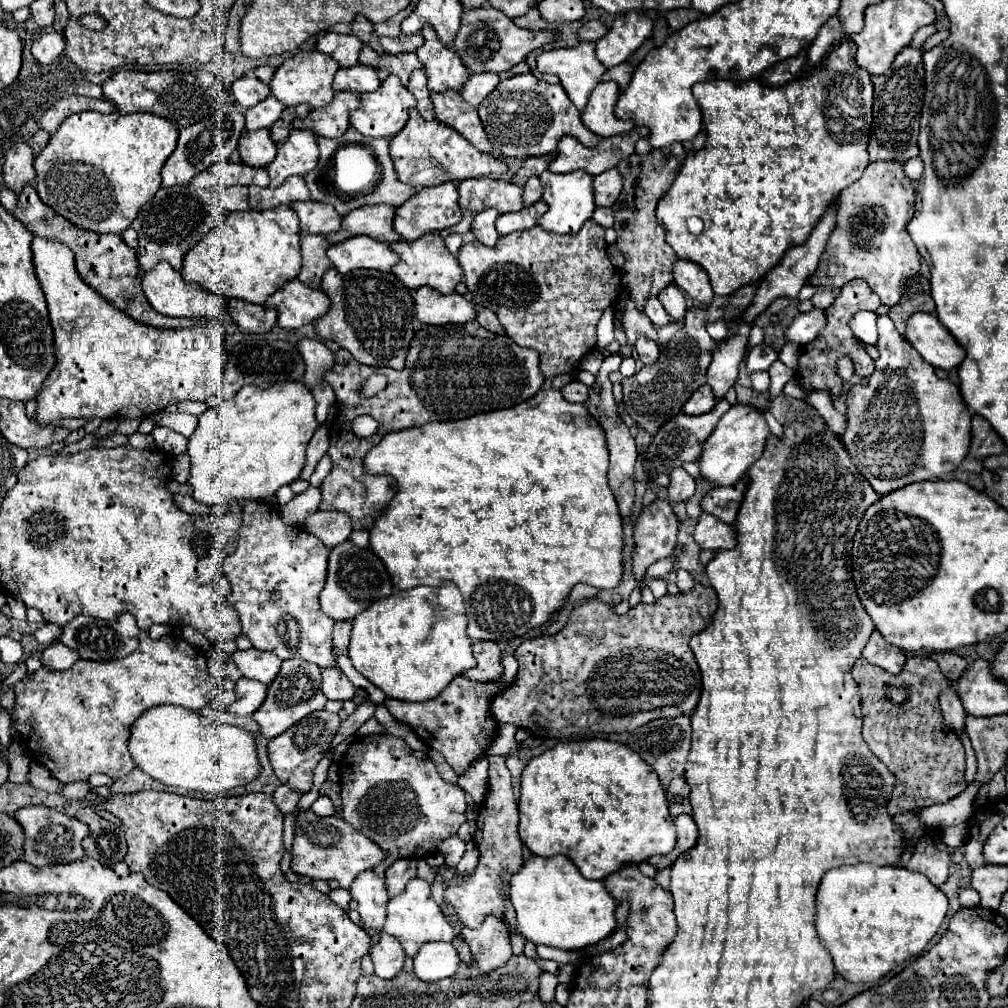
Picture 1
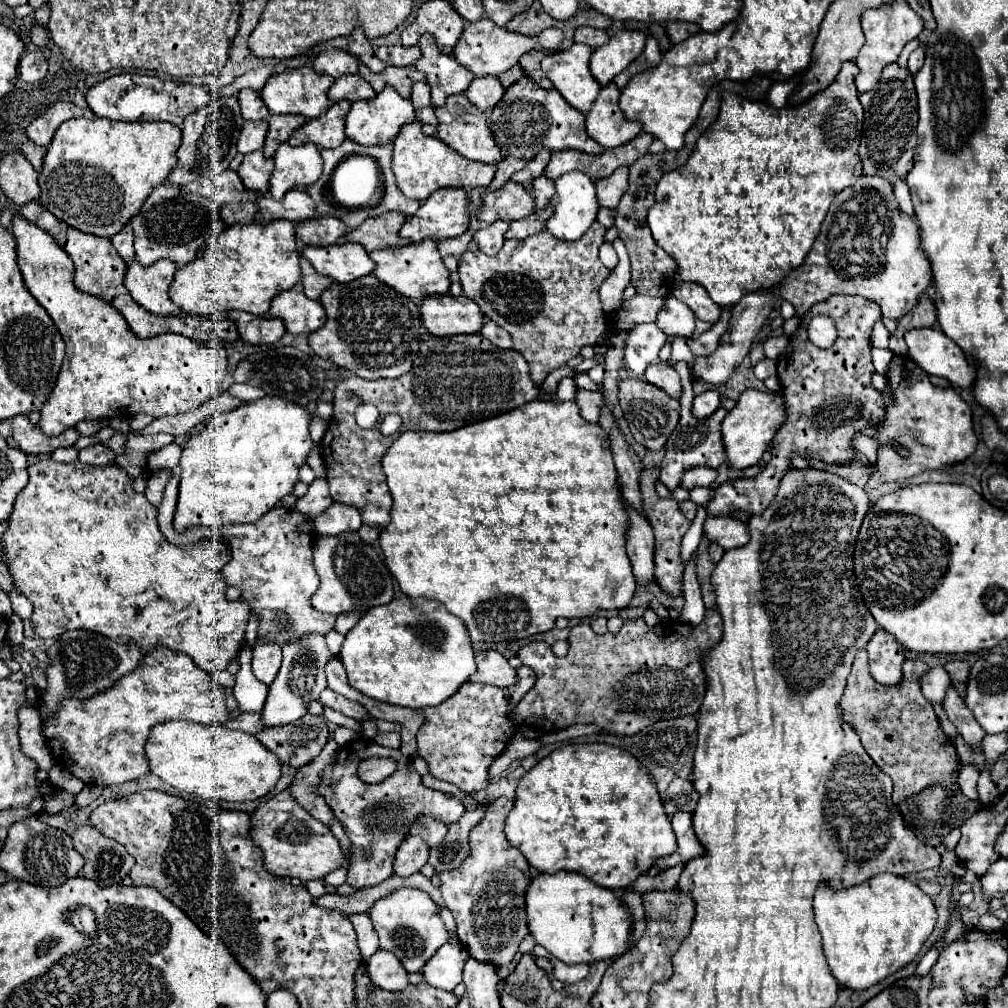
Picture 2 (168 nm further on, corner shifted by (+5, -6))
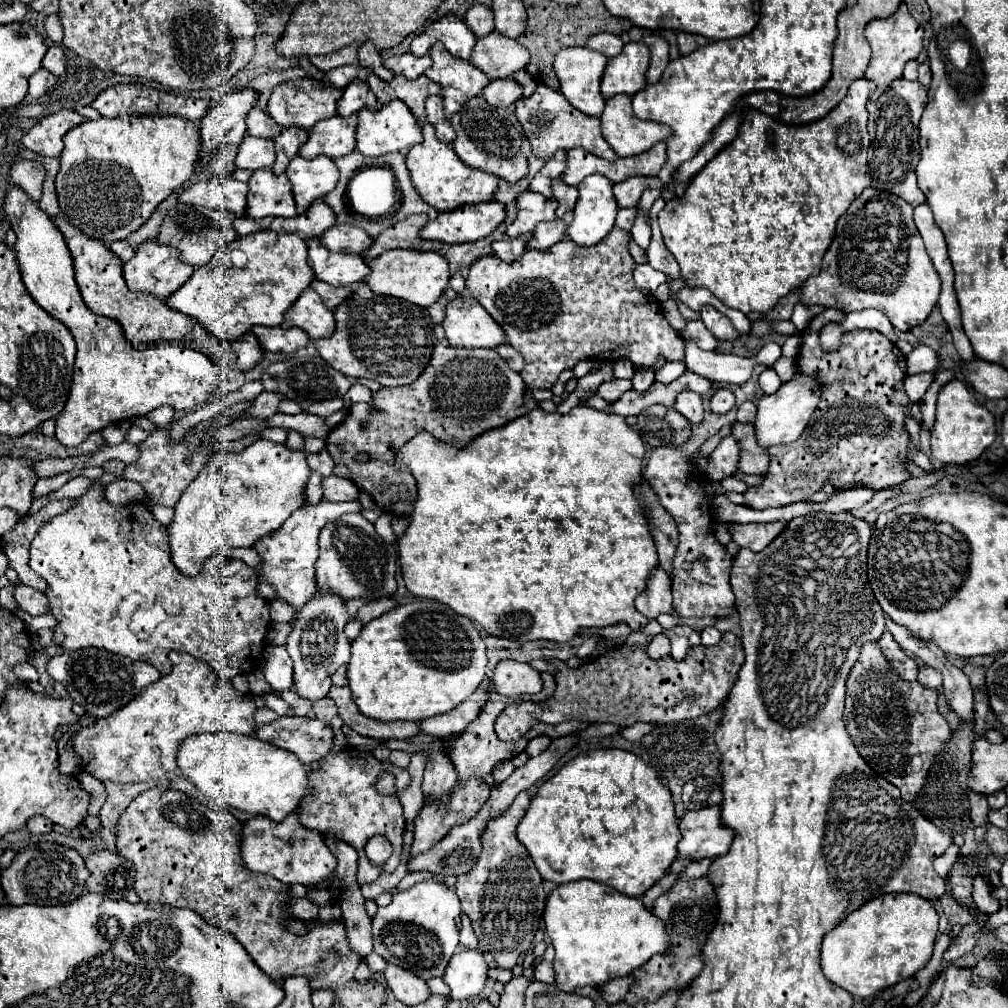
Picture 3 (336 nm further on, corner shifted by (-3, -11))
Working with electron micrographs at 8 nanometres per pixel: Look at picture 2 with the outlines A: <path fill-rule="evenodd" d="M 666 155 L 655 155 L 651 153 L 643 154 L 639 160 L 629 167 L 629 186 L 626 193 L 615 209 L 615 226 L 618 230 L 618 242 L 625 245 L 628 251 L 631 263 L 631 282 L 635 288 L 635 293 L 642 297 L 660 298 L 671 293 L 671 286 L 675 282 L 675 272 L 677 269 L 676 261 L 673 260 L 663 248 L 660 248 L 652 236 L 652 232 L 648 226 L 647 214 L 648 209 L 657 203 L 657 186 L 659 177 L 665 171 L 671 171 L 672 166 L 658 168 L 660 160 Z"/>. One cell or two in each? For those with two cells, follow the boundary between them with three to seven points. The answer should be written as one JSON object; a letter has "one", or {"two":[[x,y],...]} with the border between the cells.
{"A":"one"}

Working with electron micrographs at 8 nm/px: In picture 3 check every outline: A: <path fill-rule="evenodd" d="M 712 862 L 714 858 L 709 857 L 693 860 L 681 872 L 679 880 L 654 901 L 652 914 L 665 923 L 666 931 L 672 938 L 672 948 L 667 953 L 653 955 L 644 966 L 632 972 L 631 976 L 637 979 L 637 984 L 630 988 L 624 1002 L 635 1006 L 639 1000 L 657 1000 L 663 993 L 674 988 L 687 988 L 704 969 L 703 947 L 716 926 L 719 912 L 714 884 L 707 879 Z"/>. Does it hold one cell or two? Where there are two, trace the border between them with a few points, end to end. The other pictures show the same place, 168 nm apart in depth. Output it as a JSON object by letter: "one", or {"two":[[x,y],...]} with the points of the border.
{"A":{"two":[[706,876],[692,878],[679,879]]}}

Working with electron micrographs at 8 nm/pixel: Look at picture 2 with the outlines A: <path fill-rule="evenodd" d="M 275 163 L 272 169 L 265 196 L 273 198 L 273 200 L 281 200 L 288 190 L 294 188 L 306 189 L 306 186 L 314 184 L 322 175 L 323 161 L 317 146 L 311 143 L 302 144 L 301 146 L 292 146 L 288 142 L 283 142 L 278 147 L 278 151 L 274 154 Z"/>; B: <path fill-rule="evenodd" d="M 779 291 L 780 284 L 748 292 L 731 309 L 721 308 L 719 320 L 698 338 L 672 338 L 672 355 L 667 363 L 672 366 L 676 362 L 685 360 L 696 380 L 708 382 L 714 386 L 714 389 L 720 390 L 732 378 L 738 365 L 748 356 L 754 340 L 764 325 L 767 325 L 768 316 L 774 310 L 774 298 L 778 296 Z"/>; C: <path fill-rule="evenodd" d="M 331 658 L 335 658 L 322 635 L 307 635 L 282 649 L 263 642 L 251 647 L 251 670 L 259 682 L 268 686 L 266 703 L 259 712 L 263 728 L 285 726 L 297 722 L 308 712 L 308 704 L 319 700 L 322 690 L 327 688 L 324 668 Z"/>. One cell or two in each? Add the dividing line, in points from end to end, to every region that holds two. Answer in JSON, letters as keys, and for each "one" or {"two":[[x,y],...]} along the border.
{"A":"one","B":{"two":[[731,309],[727,329],[714,351],[707,354],[694,353],[687,346],[686,339]]},"C":{"two":[[281,649],[282,658],[279,669],[268,686]]}}

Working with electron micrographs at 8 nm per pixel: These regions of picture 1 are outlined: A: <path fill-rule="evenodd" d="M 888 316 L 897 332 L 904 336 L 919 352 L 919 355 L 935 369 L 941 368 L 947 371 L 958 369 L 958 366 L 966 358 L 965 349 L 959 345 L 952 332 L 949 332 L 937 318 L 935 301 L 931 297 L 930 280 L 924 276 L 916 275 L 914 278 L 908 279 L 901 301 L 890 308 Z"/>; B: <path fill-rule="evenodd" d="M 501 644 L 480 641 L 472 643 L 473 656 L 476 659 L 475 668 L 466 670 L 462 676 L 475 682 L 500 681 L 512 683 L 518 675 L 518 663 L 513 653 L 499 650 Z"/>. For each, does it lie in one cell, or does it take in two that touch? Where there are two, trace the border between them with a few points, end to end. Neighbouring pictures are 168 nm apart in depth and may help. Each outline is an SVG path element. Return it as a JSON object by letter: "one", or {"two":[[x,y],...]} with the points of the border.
{"A":{"two":[[935,314],[926,312],[913,313],[905,321],[904,335]]},"B":{"two":[[504,653],[501,656],[503,672],[498,680]]}}

